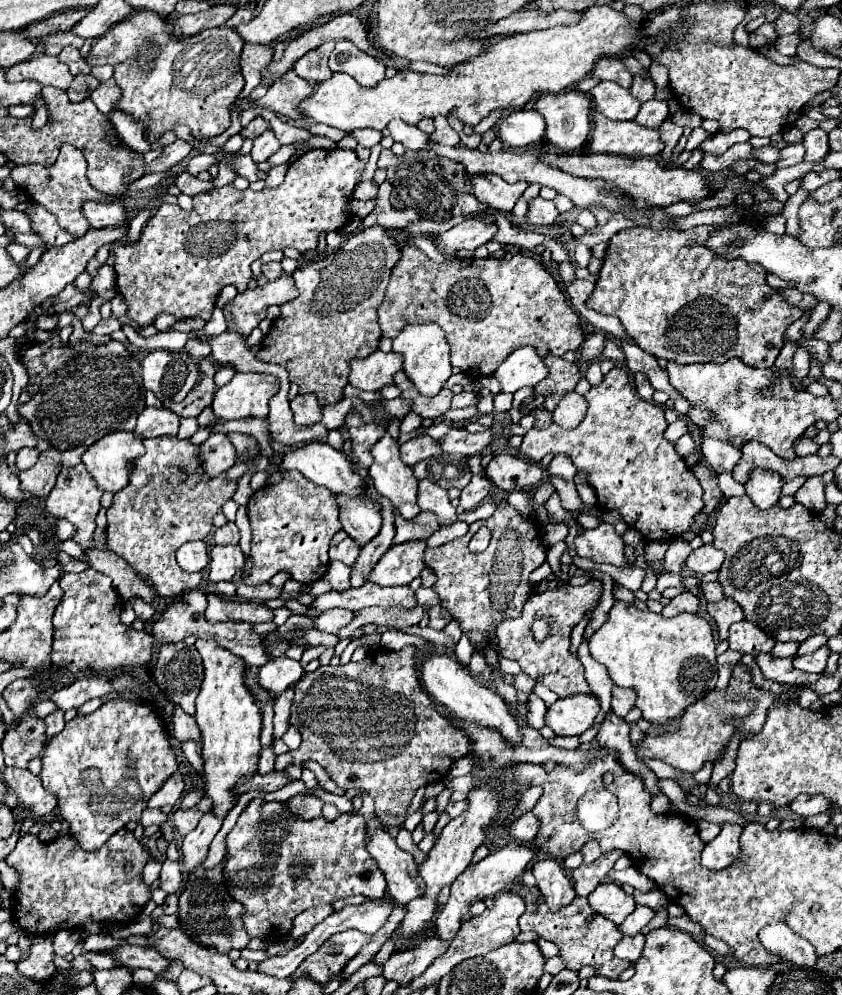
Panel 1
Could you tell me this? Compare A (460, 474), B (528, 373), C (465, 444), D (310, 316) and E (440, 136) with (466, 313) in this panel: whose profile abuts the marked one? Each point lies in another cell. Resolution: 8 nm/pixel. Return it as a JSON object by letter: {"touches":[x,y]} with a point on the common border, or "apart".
{"A":"apart","B":{"touches":[516,349]},"C":"apart","D":{"touches":[385,292]},"E":"apart"}

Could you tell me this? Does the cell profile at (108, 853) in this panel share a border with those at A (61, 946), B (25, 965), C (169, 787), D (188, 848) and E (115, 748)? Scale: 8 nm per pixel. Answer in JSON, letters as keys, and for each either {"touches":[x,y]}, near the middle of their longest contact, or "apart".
{"A":{"touches":[67,929]},"B":{"touches":[42,933]},"C":"apart","D":"apart","E":{"touches":[96,849]}}

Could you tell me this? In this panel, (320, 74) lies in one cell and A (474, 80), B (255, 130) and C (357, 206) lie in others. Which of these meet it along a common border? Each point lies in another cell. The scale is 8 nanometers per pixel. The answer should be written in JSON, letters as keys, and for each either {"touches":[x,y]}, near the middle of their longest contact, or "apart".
{"A":{"touches":[324,79]},"B":"apart","C":"apart"}

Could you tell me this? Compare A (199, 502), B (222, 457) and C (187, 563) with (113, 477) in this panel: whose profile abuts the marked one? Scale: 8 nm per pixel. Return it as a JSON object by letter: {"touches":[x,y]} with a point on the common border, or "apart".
{"A":{"touches":[129,464]},"B":"apart","C":"apart"}

